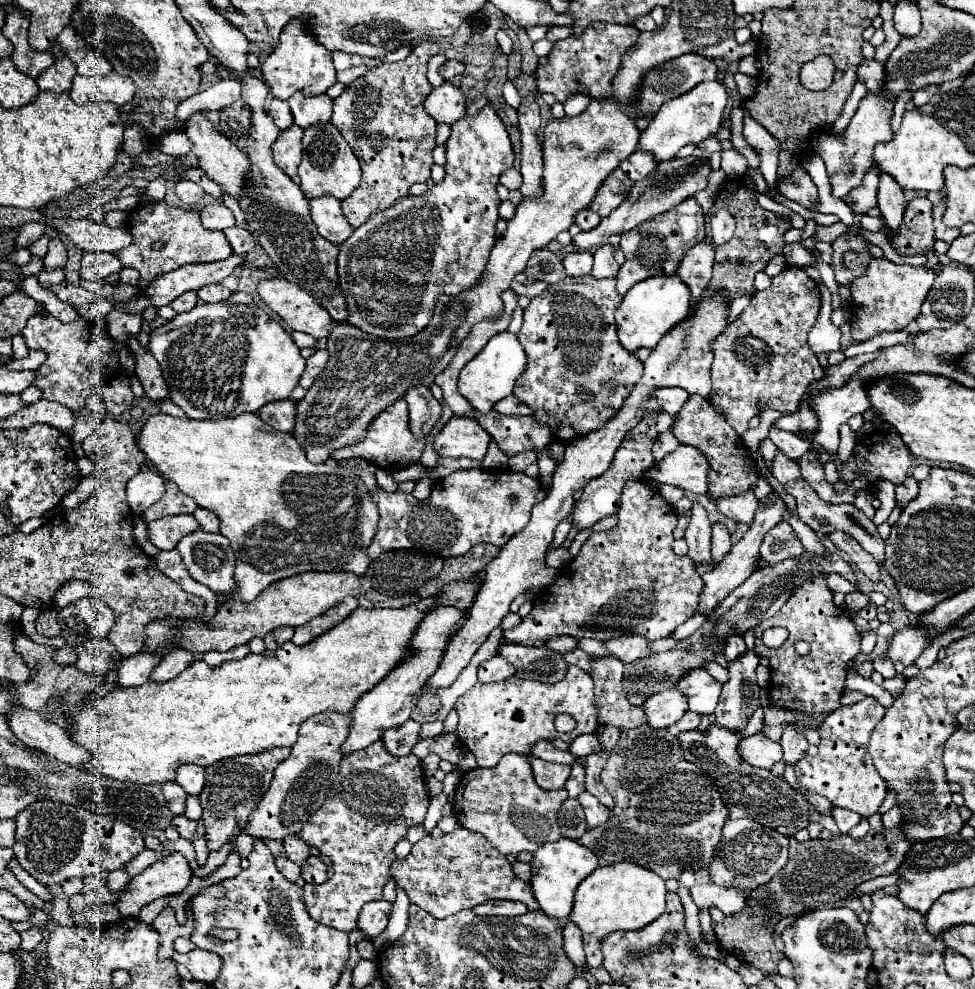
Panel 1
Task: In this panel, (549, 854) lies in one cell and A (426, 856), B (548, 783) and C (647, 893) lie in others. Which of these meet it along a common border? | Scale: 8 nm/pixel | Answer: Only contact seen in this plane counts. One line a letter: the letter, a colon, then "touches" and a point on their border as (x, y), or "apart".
A: touches (533, 895)
B: apart
C: touches (577, 888)

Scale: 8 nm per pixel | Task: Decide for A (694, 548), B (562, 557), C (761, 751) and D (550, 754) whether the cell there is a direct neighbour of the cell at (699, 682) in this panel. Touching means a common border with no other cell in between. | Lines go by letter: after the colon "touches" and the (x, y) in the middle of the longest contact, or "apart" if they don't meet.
A: apart
B: apart
C: apart
D: apart

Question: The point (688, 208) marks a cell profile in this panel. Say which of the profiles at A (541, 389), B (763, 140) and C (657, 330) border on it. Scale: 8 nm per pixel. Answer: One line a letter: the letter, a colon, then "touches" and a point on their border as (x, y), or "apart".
A: touches (616, 289)
B: apart
C: touches (649, 278)

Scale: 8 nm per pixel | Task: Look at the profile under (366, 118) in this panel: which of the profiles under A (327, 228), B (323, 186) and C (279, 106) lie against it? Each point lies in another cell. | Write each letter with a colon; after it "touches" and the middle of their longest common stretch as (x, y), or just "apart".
A: touches (345, 216)
B: touches (353, 153)
C: apart

